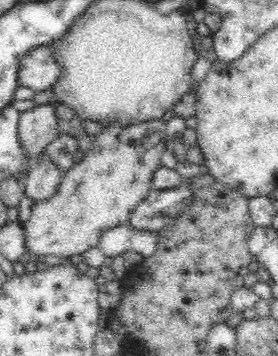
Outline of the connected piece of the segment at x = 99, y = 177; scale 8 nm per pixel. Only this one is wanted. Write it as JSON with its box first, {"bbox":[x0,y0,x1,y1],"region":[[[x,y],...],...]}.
{"bbox":[24,118,166,258],"region":[[[161,118],[135,124],[109,124],[101,134],[95,135],[93,149],[85,153],[79,163],[74,163],[62,176],[57,192],[41,202],[34,203],[30,219],[24,224],[24,245],[32,256],[62,256],[71,258],[98,246],[102,232],[127,223],[135,208],[152,188],[156,168],[166,150],[166,122]]]}

